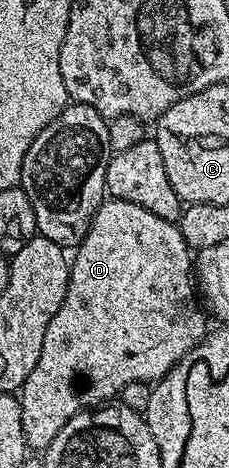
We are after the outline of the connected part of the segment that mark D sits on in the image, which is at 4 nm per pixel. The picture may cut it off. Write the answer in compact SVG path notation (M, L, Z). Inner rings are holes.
M108 197L97 208L97 212L89 224L89 232L83 237L83 241L79 243L74 251L69 265L71 278L67 282L65 300L61 304L61 308L57 308L53 320L49 320L49 328L45 328L45 344L41 344L41 356L37 360L37 368L33 368L33 372L29 372L23 389L18 395L21 404L21 428L25 432L28 451L31 452L46 451L47 446L53 444L53 436L57 436L57 432L61 432L61 428L65 428L65 424L69 424L69 420L73 416L77 416L84 408L98 408L118 399L126 386L134 382L154 384L160 378L164 378L209 333L209 327L207 327L209 318L201 309L201 302L197 297L191 247L185 244L185 240L175 222L161 220L161 216L153 216L153 212L149 212L149 208L141 208L141 204L129 204L129 200L117 200Z

